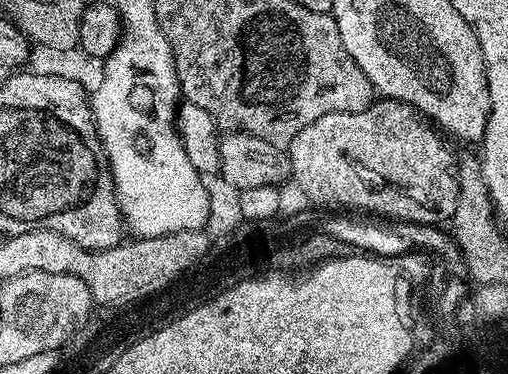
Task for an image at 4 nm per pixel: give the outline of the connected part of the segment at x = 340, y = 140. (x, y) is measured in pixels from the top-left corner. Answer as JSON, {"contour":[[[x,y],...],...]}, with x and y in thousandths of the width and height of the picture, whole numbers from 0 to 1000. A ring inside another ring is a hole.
{"contour":[[[756,262],[734,270],[724,294],[657,299],[618,321],[618,332],[602,332],[565,390],[563,409],[573,473],[585,473],[606,519],[630,540],[679,540],[695,561],[754,561],[799,580],[805,594],[856,602],[888,588],[906,543],[900,414],[864,364],[860,340],[837,324],[807,278]]]}

